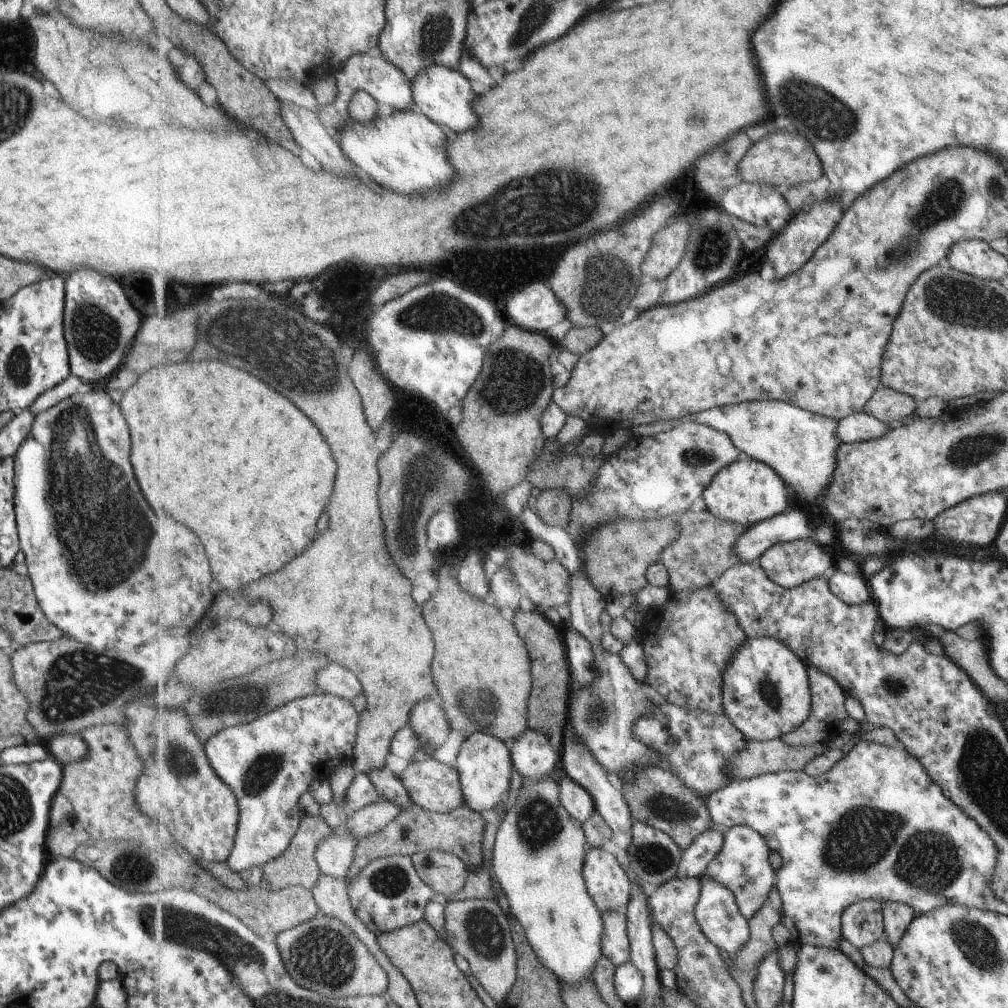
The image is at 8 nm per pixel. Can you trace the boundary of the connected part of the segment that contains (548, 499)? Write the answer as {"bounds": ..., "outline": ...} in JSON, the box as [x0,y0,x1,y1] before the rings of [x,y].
{"bounds":[535,488,572,527],"outline":[[[561,488],[535,491],[535,515],[547,526],[569,527],[572,499]]]}

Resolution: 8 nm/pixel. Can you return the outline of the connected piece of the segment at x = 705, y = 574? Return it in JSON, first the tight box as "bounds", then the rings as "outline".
{"bounds":[660,497,749,591],"outline":[[[699,497],[694,505],[679,516],[682,533],[660,556],[670,572],[670,590],[694,591],[714,585],[732,566],[745,561],[734,552],[734,544],[749,527],[717,518],[707,507],[706,499]]]}

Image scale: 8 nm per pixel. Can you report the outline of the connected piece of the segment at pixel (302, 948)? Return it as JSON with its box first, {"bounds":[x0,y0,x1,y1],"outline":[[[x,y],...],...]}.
{"bounds":[276,914,390,998],"outline":[[[319,914],[313,920],[278,934],[276,942],[287,970],[306,989],[329,998],[387,995],[390,976],[370,948],[336,916]]]}

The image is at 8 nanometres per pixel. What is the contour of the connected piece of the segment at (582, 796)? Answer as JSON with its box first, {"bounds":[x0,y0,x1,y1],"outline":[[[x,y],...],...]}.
{"bounds":[560,777,596,823],"outline":[[[571,777],[563,778],[560,784],[562,805],[579,822],[584,823],[595,811],[596,804],[592,794]]]}

